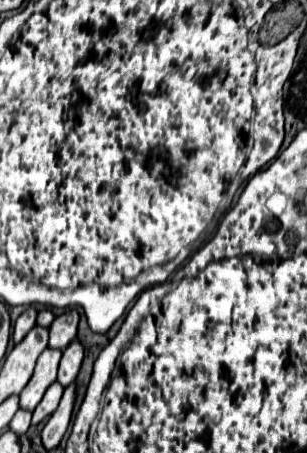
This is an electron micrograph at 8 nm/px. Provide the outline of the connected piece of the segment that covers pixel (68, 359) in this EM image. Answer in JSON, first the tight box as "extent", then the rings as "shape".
{"extent":[57,340,83,386],"shape":[[[73,340],[61,356],[61,364],[59,364],[59,372],[57,372],[57,382],[61,382],[61,386],[69,386],[81,366],[83,360],[83,346],[79,344],[79,340]]]}

